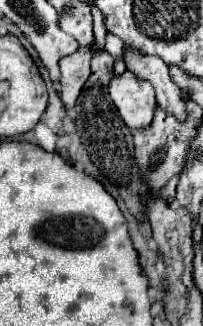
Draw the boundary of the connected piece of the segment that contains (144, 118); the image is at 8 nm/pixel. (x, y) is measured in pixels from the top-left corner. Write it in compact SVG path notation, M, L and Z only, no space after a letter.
M126 70L122 76L112 78L108 92L128 128L148 128L152 124L158 104L148 82Z

